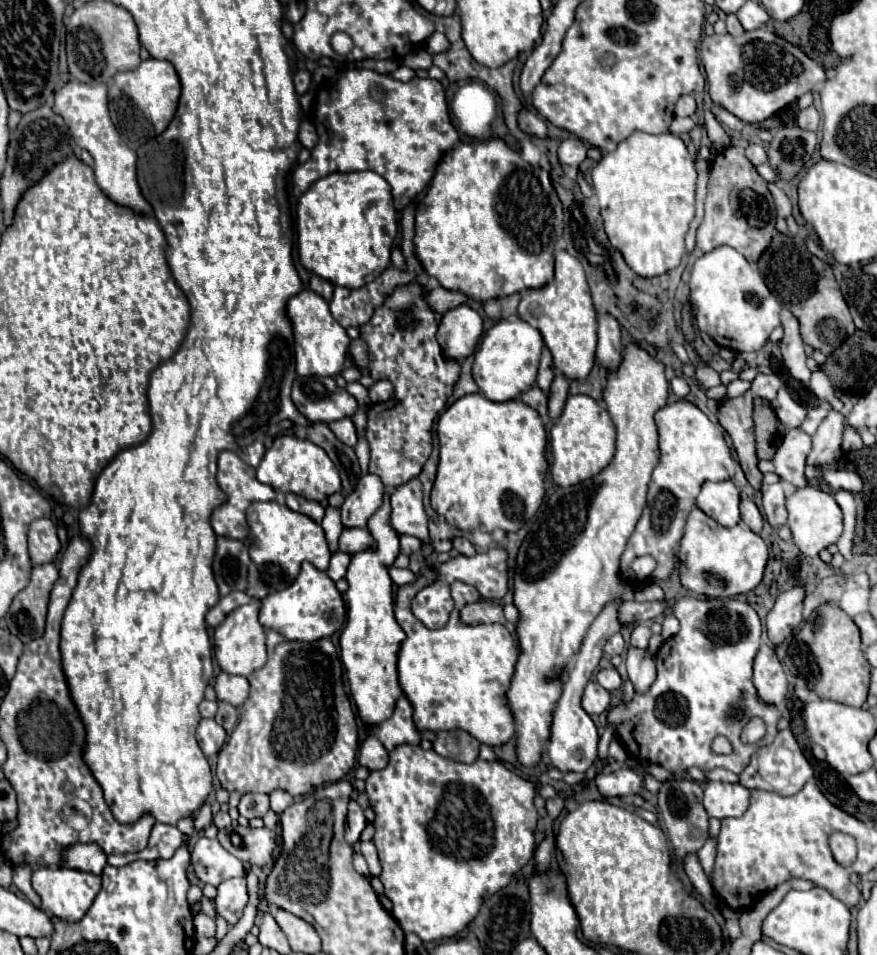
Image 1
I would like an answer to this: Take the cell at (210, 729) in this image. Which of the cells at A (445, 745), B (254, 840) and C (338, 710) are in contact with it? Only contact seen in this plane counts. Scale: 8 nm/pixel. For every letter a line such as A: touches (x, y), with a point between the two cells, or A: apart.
A: apart
B: apart
C: touches (223, 745)

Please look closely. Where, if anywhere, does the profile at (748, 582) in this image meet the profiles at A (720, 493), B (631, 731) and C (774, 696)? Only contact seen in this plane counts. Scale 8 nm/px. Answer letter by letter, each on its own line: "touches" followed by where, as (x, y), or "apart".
A: touches (714, 519)
B: touches (708, 596)
C: apart

